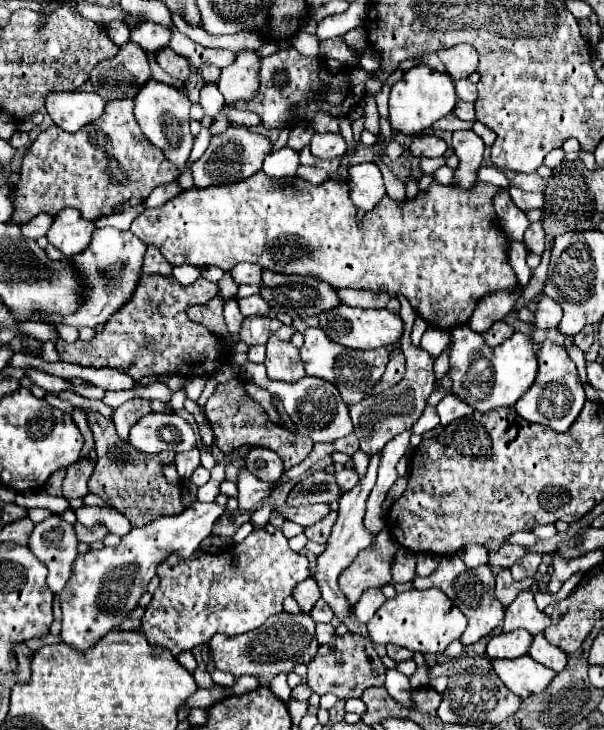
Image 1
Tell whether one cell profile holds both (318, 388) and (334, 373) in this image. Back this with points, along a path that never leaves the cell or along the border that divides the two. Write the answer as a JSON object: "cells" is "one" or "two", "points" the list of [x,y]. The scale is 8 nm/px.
{"cells":"two","points":[[306,374],[320,377],[329,381],[329,383],[333,383],[339,390],[343,401],[350,408]]}

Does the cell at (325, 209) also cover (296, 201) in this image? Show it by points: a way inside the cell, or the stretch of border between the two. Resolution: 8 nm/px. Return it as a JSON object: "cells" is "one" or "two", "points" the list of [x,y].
{"cells":"one","points":[[307,207]]}

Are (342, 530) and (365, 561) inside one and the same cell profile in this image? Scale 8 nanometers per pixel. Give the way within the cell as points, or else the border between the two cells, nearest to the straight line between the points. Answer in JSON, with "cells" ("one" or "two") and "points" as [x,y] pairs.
{"cells":"two","points":[[352,606],[341,591],[338,578],[363,549],[367,549],[367,547],[373,544],[374,536]]}

